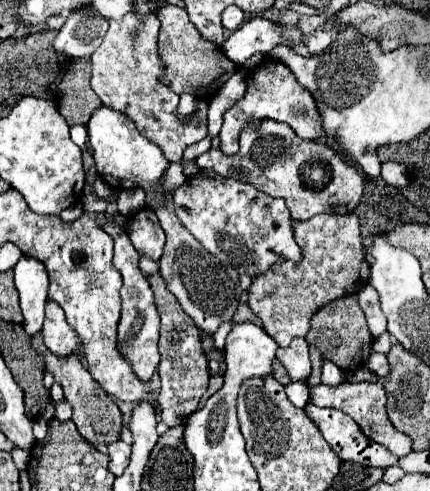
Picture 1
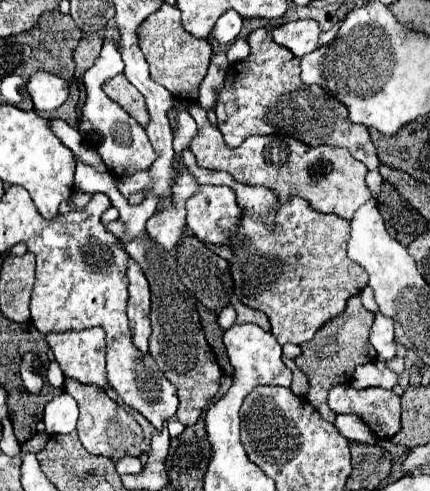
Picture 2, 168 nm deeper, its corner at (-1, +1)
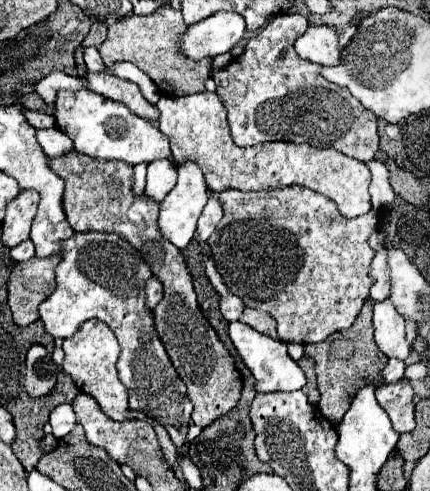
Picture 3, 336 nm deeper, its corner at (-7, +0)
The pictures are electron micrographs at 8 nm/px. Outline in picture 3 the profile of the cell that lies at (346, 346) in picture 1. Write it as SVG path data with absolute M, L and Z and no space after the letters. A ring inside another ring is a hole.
M367 300L351 328L335 332L315 346L313 344L305 346L305 356L315 362L317 390L321 394L319 412L329 422L341 422L341 418L349 410L351 398L355 398L357 390L367 384L373 384L375 376L387 364L387 356L381 354L381 350L377 348L377 344L373 340L373 322L371 322L373 306L375 306L375 300Z

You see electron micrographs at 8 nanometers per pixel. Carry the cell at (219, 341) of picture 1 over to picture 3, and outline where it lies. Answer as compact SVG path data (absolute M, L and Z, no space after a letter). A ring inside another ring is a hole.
M229 296L229 298L221 300L221 304L219 304L221 314L223 314L229 322L239 320L241 314L243 314L243 308L245 308L245 306L243 306L243 302L241 302L237 296Z

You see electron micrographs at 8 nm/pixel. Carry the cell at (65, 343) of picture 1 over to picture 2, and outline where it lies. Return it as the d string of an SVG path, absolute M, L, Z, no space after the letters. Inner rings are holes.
M91 327L85 331L71 331L71 333L49 333L47 343L55 353L57 363L65 377L75 379L79 383L95 385L101 391L109 389L109 379L105 371L105 331L101 327Z

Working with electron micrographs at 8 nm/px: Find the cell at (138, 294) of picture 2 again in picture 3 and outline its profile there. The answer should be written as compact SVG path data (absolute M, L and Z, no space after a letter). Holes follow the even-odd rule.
M151 276L151 278L145 282L145 294L147 294L145 308L147 308L147 310L153 310L153 308L157 306L157 302L161 300L161 296L163 296L163 286L161 286L161 282L159 282L155 276Z

